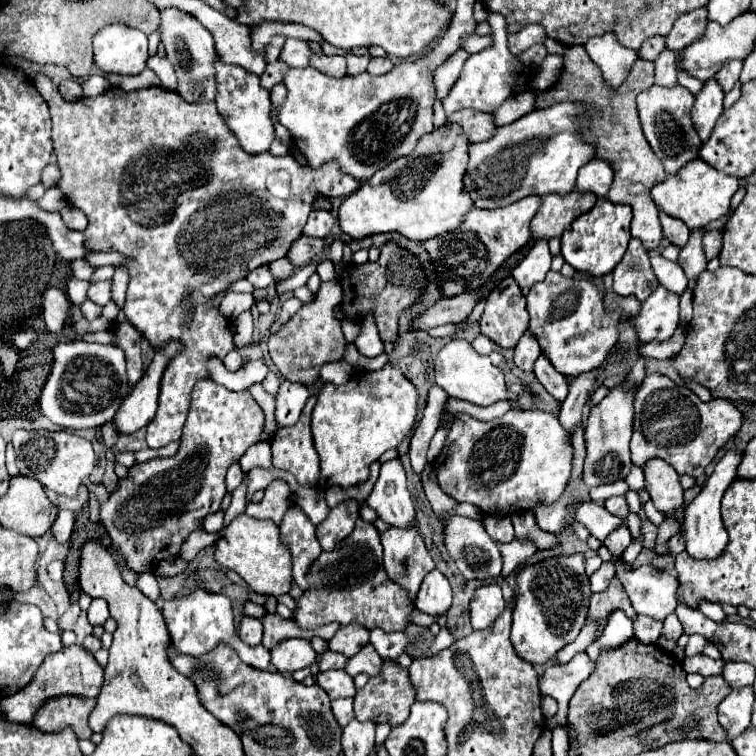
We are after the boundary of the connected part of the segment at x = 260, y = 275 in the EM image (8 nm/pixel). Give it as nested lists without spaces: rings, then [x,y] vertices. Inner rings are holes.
[[[267,265],[257,267],[255,271],[251,271],[247,275],[247,279],[255,285],[255,289],[267,289],[271,283],[275,283],[275,279],[273,279],[273,275],[271,275],[271,271],[269,271]]]

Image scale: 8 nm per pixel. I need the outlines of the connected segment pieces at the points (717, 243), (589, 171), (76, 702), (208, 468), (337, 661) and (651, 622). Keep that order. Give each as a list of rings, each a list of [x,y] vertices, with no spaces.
[[[717,229],[707,231],[707,233],[703,235],[703,251],[705,251],[707,261],[711,261],[713,257],[719,255],[721,243],[723,243],[723,235],[721,235],[721,231],[717,231]]]
[[[595,159],[581,167],[577,175],[577,191],[581,193],[595,193],[597,197],[605,197],[613,183],[613,171],[607,161]]]
[[[55,697],[39,709],[33,725],[41,731],[63,731],[65,727],[71,727],[77,739],[91,739],[93,731],[89,729],[87,719],[93,707],[95,699]]]
[[[199,381],[193,389],[191,411],[181,439],[181,449],[173,457],[157,457],[145,463],[139,463],[129,469],[125,479],[119,479],[117,489],[101,505],[101,523],[111,539],[111,547],[125,561],[133,573],[153,571],[161,561],[173,561],[179,557],[181,545],[189,533],[199,531],[203,519],[209,513],[217,513],[225,497],[225,473],[227,469],[241,459],[249,445],[259,441],[263,431],[265,415],[261,407],[249,393],[235,393],[215,381]]]
[[[327,651],[321,659],[319,659],[319,669],[321,671],[329,671],[329,669],[345,669],[347,665],[347,657],[341,653],[333,653]]]
[[[639,615],[633,619],[633,629],[637,639],[641,639],[643,643],[657,643],[657,637],[661,635],[661,629],[663,629],[663,621]]]

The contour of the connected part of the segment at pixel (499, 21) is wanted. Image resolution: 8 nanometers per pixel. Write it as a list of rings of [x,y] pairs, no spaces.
[[[491,13],[489,19],[491,23],[491,37],[493,37],[493,47],[483,49],[481,53],[471,55],[461,71],[459,81],[453,85],[453,89],[449,91],[449,95],[443,99],[443,107],[447,111],[447,115],[471,107],[475,111],[483,111],[483,113],[493,113],[507,97],[527,91],[531,87],[531,71],[525,63],[521,63],[521,59],[517,59],[509,47],[507,47],[507,21],[503,15],[499,13]]]

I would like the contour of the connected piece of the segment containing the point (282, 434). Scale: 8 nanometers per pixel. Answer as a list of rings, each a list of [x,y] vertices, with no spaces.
[[[311,395],[301,419],[293,427],[281,427],[271,443],[273,467],[293,473],[301,485],[319,483],[319,455],[311,437],[311,411],[315,403],[317,397]]]

